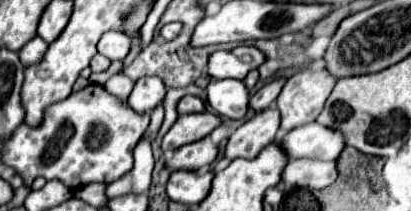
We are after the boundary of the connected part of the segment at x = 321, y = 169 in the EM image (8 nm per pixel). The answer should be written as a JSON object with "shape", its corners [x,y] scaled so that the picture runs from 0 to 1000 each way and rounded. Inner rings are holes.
{"shape":[[[754,749],[706,758],[686,815],[686,853],[696,872],[730,891],[793,891],[818,853],[818,834],[822,825],[813,768],[779,768]]]}

